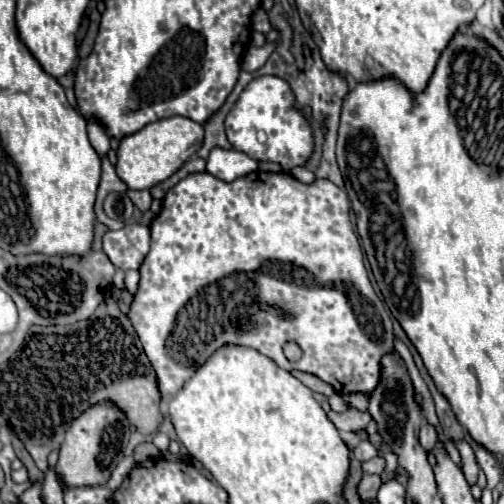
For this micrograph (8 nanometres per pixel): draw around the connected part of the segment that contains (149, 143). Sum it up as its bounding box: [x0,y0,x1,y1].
[117,117,203,189]

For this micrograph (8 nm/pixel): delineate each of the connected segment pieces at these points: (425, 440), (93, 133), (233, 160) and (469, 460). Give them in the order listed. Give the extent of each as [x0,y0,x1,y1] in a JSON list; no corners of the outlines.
[[421,423,439,451],[87,119,110,157],[207,147,259,181],[455,441,479,485]]

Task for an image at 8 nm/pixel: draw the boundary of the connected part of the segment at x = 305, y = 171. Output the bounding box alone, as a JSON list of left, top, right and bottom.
[290,167,316,184]

